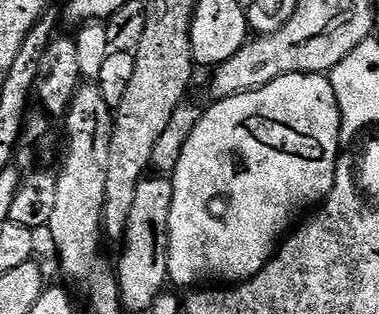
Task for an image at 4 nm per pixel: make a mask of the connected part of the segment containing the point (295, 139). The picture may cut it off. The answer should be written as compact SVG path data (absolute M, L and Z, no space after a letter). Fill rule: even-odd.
M324 74L284 75L263 85L263 89L218 99L212 106L210 111L206 110L202 114L199 125L195 125L195 133L191 133L191 137L187 137L187 141L183 145L183 157L179 157L179 165L171 173L173 200L171 201L171 229L169 230L169 278L174 284L177 282L181 287L190 286L189 288L192 288L194 285L205 285L208 284L205 283L208 279L226 279L226 284L229 285L254 279L269 264L270 259L278 250L283 236L290 230L289 222L304 207L316 208L331 193L331 189L335 185L337 160L343 151L339 105L335 97L335 89L329 84L328 78Z

